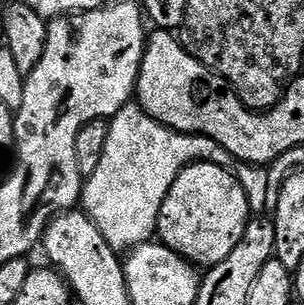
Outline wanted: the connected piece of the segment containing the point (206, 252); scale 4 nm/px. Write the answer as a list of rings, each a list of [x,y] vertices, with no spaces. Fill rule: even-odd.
[[[192,163],[177,174],[159,209],[156,238],[201,269],[219,265],[239,245],[251,212],[243,185],[227,169],[210,163]]]

